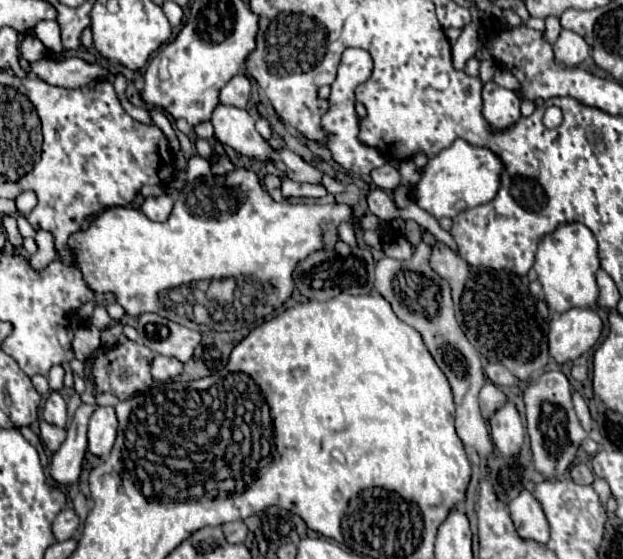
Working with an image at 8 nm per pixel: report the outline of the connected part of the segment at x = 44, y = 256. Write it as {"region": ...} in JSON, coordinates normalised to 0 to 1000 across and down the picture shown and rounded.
{"region":[[[63,411],[56,419],[56,433],[59,433],[59,451],[47,458],[47,469],[56,483],[69,483],[82,465],[91,462],[88,436],[85,436],[85,419],[72,415],[72,411]]]}

